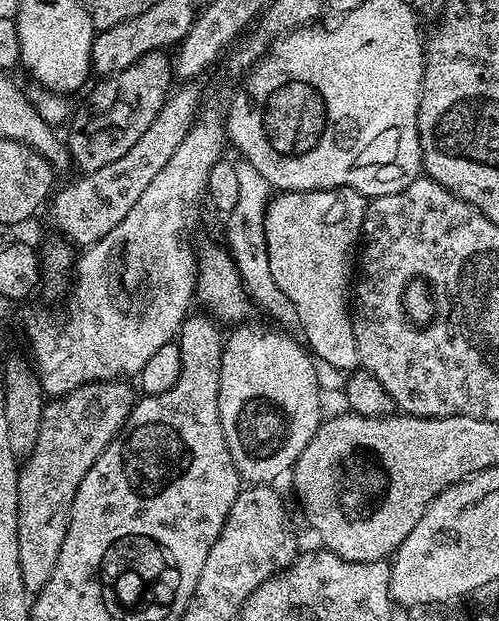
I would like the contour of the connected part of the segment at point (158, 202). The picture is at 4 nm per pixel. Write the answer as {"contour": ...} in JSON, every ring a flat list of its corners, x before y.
{"contour":[[208,106,203,107,198,114,198,119,191,126,191,129,188,130,184,142,177,147,175,154,165,163,160,174,157,174,156,178,153,178,152,182,145,187,144,194,140,195,135,206,125,215,124,220,111,233,105,234,104,238,100,238,99,241,87,247,82,252,82,257,77,257,76,263,72,268,72,282,74,280,74,285,71,283,68,288,70,301,66,304,66,317,57,316,54,312,30,312,23,318,22,332,26,335,27,342,30,343,30,354,28,356,32,361,34,372,37,373,41,391,47,397,66,396,80,386,97,384,99,380,122,380,123,378,137,377,138,372,144,366,144,362,148,362,148,358,152,358,152,354,156,354,156,350,160,350,160,346,171,343,177,337,183,320,186,319,191,311,190,300,192,304,192,299,196,294,198,265,196,263,195,249,193,247,190,249,190,231,193,230,194,223,198,220,198,211,202,208,202,200,204,204,204,201,207,199,206,187,208,186,208,176,212,174,212,166,216,166,216,162,223,159,225,152,222,151,225,148,228,148,228,137,226,135,223,113,221,111,217,112,214,108,208,108]]}

